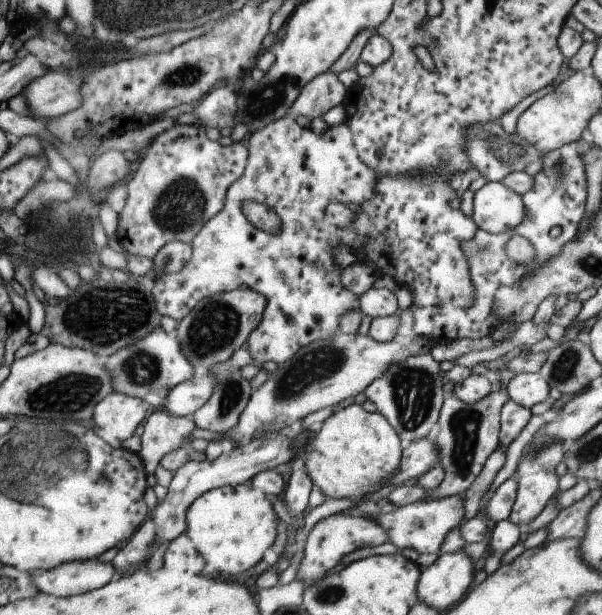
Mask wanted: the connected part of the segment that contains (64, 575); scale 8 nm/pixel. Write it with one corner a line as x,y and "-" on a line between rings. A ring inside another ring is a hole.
96,557
85,561
65,562
57,568
34,573
33,584
41,593
71,596
101,588
115,576
116,570
112,562
101,562

